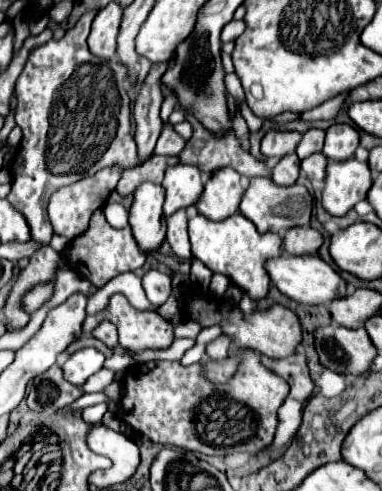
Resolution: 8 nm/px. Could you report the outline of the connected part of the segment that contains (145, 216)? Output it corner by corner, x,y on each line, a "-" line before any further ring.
141,183
133,193
133,205
129,211
129,221
135,241
141,245
143,253
157,251
165,239
165,215
163,215
165,189
157,183

